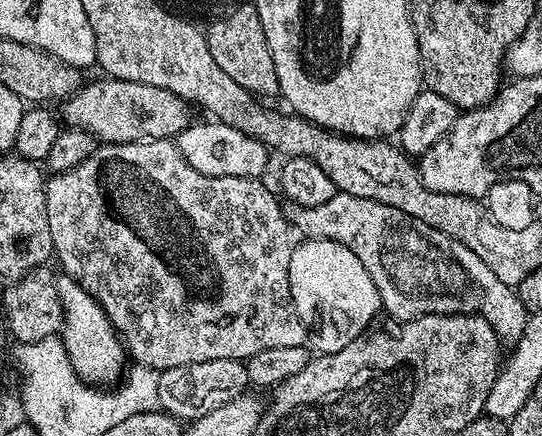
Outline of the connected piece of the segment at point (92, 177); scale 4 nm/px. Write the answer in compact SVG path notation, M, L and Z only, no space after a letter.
M145 139L143 143L107 143L105 145L95 146L92 154L87 157L80 165L76 165L76 169L71 171L60 171L51 174L46 179L46 204L48 205L48 229L52 233L52 245L54 246L53 258L58 259L58 263L62 266L61 270L74 279L88 292L90 296L102 306L104 313L110 318L110 323L118 332L126 349L126 354L139 367L150 367L159 373L172 369L173 367L183 367L189 363L199 363L200 361L216 361L217 359L240 359L245 361L248 357L252 357L256 353L260 353L264 349L276 349L279 345L303 345L307 342L306 327L300 321L300 317L294 308L294 302L290 296L290 286L288 285L288 265L292 261L292 253L295 244L290 243L290 235L292 236L292 228L286 221L286 215L283 206L274 200L274 195L268 188L262 184L261 178L249 179L248 177L208 177L204 173L196 173L196 169L192 169L192 165L188 165L188 161L184 161L184 157L180 153L177 142L168 139Z

